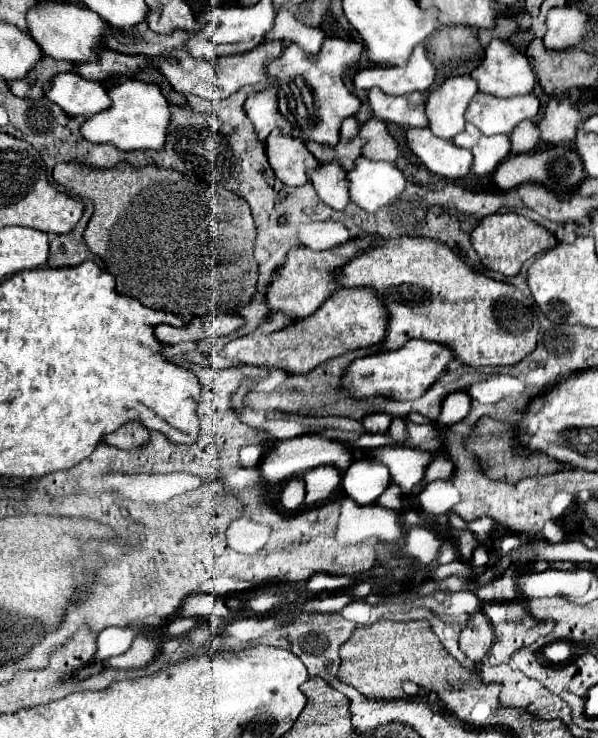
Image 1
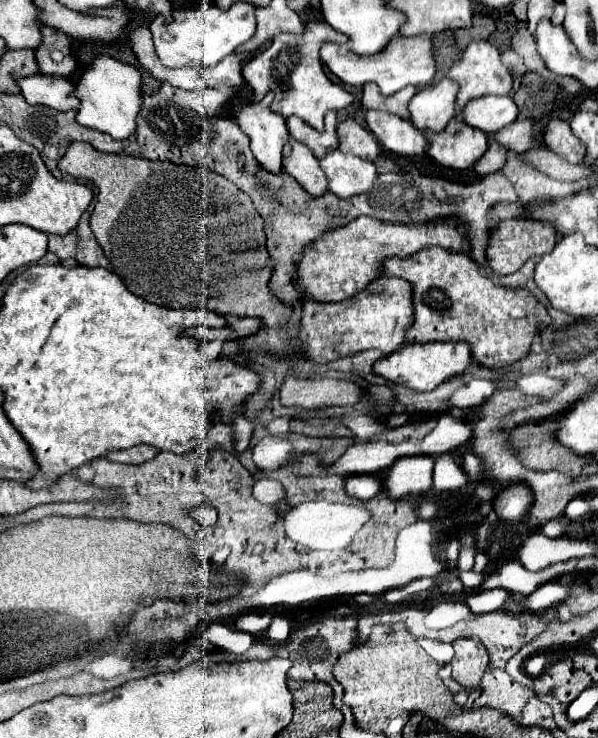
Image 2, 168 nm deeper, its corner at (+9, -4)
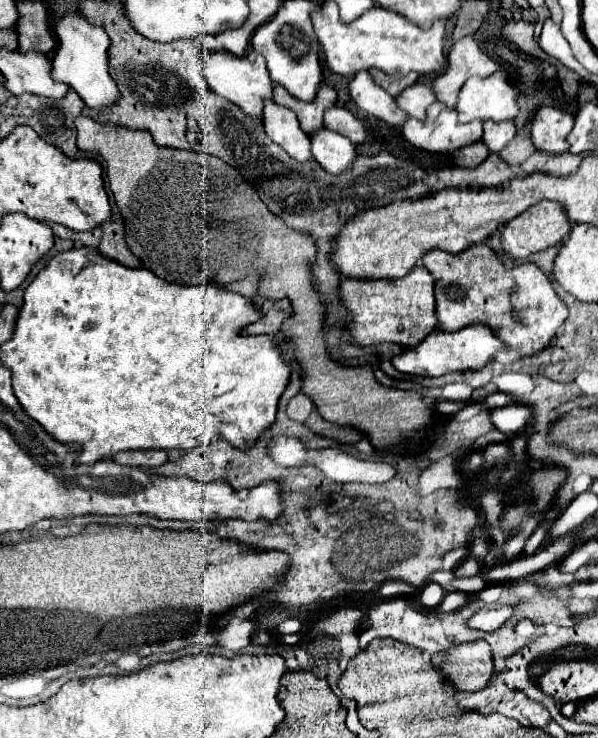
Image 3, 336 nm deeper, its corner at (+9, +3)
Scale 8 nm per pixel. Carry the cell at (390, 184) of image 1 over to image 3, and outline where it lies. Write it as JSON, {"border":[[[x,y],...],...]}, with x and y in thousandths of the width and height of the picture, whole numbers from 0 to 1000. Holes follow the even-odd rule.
{"border":[[[537,175],[530,186],[520,186],[520,207],[527,218],[554,237],[570,237],[584,232],[600,213],[594,196],[580,186],[554,180],[550,175]]]}

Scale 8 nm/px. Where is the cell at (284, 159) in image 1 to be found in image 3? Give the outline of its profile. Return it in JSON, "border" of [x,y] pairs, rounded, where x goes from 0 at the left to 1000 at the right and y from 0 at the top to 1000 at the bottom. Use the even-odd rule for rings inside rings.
{"border":[[[343,69],[343,104],[363,129],[370,129],[373,134],[396,142],[413,159],[436,161],[443,140],[457,134],[457,129],[453,129],[457,110],[450,104],[440,77],[430,77],[426,85],[416,85],[410,77],[400,80],[400,77],[390,77],[386,72],[376,72],[376,69],[363,69],[363,72]]]}

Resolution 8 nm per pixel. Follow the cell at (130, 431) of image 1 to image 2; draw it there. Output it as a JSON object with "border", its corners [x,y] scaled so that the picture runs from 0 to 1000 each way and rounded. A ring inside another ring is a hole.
{"border":[[[222,604],[216,610],[182,612],[179,621],[186,626],[202,626],[202,629],[239,629],[239,626],[253,623],[259,615],[263,615],[263,610],[253,604]]]}

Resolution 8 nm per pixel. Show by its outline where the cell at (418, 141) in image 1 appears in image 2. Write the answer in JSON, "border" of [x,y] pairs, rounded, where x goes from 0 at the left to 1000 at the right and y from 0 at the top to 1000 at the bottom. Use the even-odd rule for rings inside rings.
{"border":[[[610,149],[614,173],[630,190],[654,206],[671,211],[701,211],[714,203],[714,190],[701,173],[691,173],[684,163],[671,163],[654,152]]]}

